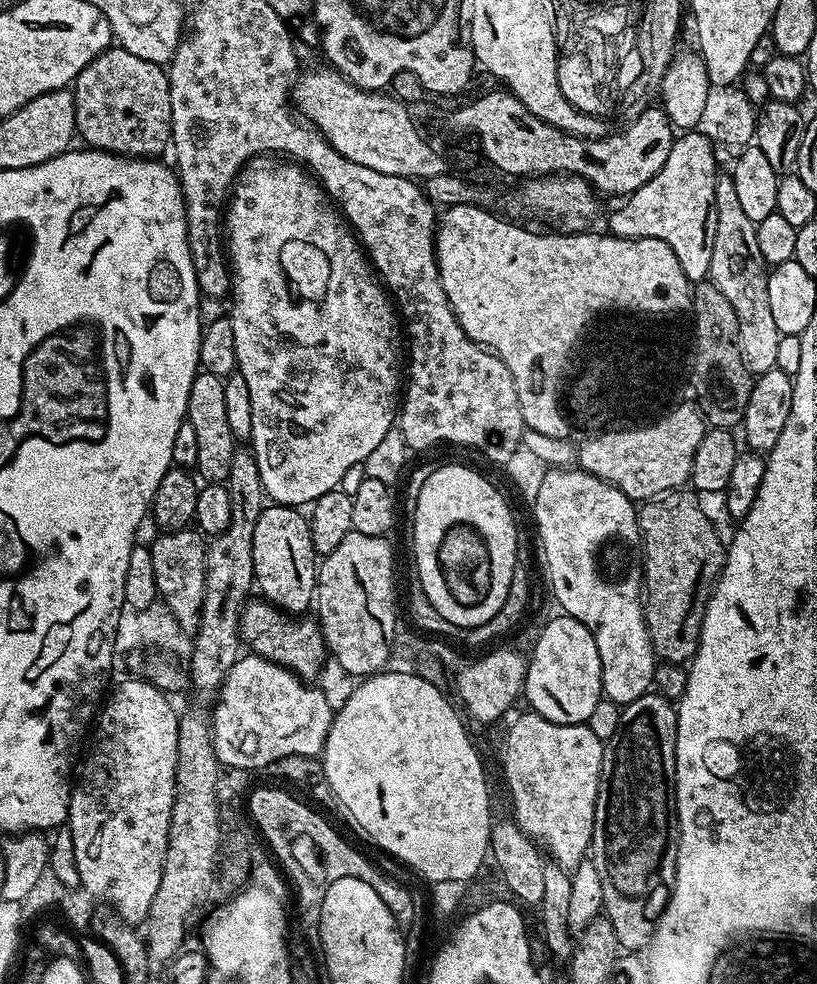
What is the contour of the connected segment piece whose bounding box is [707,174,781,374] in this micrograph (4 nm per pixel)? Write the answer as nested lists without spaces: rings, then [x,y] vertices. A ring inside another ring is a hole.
[[[720,174],[716,178],[716,229],[714,230],[714,254],[710,258],[710,270],[707,279],[722,292],[727,301],[733,307],[738,320],[738,340],[746,370],[753,374],[759,374],[769,367],[770,362],[775,361],[778,354],[778,346],[781,335],[778,326],[774,326],[774,318],[770,314],[770,294],[768,293],[768,274],[770,265],[762,258],[762,250],[758,250],[758,238],[756,237],[756,225],[742,210],[742,205],[734,190],[734,182],[731,175]]]

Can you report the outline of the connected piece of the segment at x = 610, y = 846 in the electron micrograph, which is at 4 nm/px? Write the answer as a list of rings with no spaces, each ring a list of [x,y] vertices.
[[[649,690],[634,702],[623,705],[618,730],[614,730],[614,738],[606,741],[604,757],[602,758],[602,770],[598,782],[598,798],[594,810],[594,830],[592,831],[592,847],[590,859],[594,870],[598,870],[598,878],[602,878],[602,902],[604,903],[603,915],[611,921],[621,949],[641,950],[651,945],[653,936],[656,935],[656,927],[664,911],[668,909],[672,899],[672,887],[676,884],[676,855],[678,854],[678,838],[680,827],[676,821],[676,710],[677,705],[661,696],[655,690]]]

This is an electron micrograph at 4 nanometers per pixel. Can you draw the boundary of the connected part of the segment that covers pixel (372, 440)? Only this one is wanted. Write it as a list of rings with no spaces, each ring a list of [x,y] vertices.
[[[280,158],[253,159],[241,171],[231,189],[224,215],[224,236],[228,264],[234,273],[230,348],[234,353],[234,364],[240,367],[248,400],[252,403],[250,451],[256,456],[258,474],[269,501],[289,506],[308,506],[313,500],[322,498],[322,494],[337,491],[346,470],[350,470],[350,466],[355,464],[363,464],[370,450],[374,450],[374,446],[378,446],[378,442],[382,442],[382,438],[386,438],[386,434],[394,427],[398,416],[397,393],[402,388],[402,332],[401,329],[400,332],[396,329],[398,312],[339,207],[333,203],[320,182],[299,163]]]

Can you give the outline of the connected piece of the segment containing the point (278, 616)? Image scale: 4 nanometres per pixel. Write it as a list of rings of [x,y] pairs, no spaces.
[[[252,598],[243,606],[240,616],[240,639],[248,644],[255,655],[273,660],[283,668],[289,668],[301,678],[316,678],[324,660],[327,661],[328,651],[321,634],[320,625],[315,619],[297,618],[287,612],[281,612],[273,604],[263,598]]]

